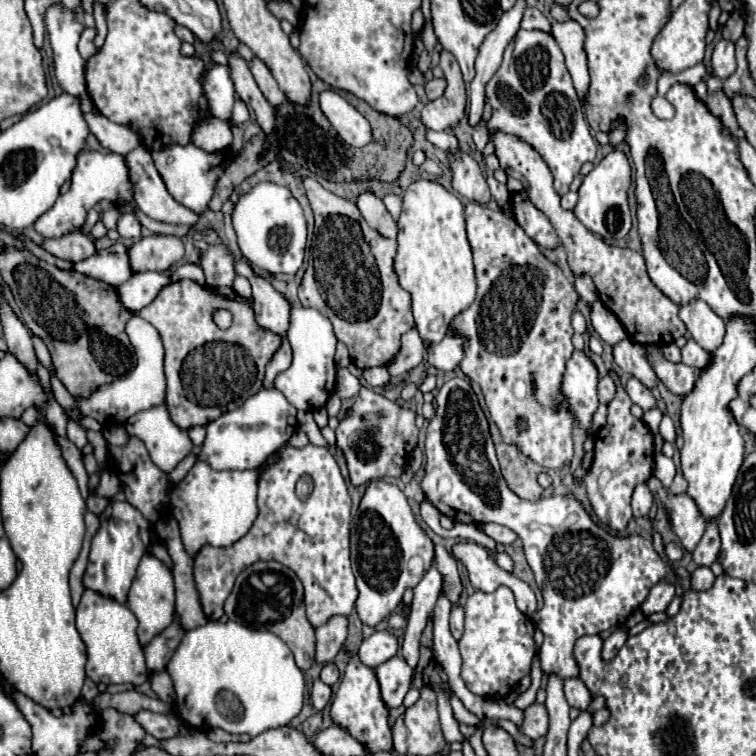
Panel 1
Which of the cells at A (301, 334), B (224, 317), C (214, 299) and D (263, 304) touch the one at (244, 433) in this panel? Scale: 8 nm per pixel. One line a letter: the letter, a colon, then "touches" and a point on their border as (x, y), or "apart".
A: touches (286, 398)
B: apart
C: touches (237, 407)
D: apart

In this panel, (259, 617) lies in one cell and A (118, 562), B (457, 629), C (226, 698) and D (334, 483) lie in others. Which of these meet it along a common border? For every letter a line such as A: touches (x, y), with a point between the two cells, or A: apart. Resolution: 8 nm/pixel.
A: apart
B: apart
C: touches (273, 634)
D: touches (285, 566)

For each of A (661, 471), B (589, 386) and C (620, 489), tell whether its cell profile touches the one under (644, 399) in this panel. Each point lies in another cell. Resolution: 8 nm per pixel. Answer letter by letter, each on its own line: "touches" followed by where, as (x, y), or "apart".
A: apart
B: apart
C: touches (627, 394)

